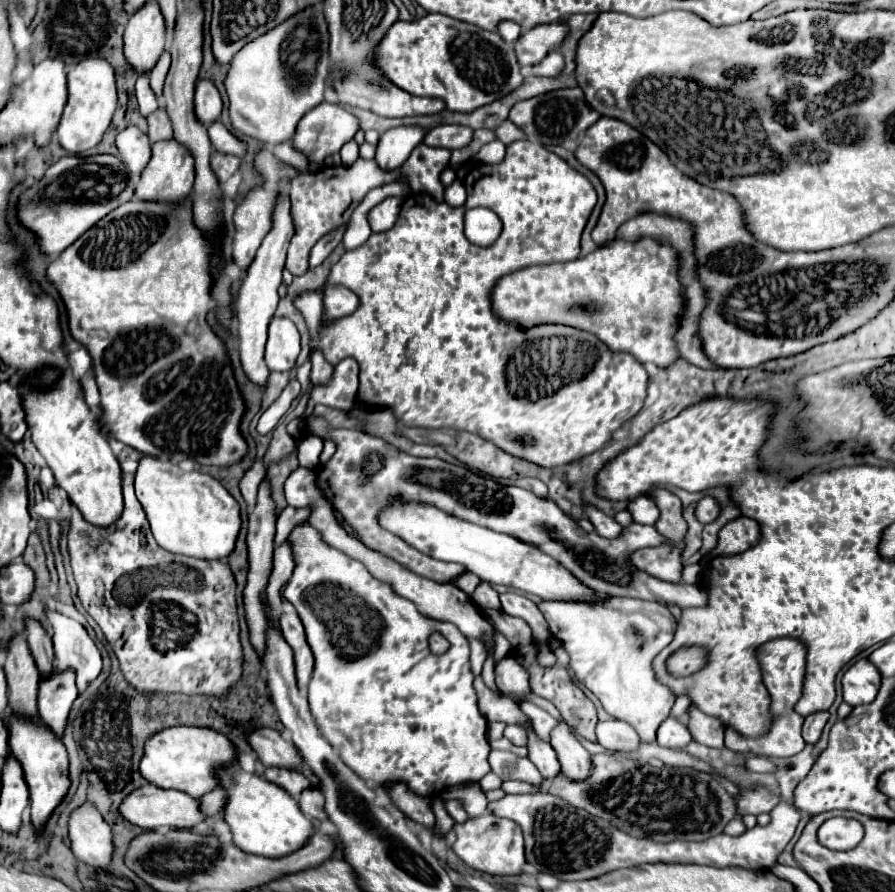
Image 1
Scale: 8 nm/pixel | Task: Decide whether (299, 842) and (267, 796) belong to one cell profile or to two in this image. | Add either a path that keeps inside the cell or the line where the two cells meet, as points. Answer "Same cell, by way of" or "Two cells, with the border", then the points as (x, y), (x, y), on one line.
Same cell, by way of (295, 817)

